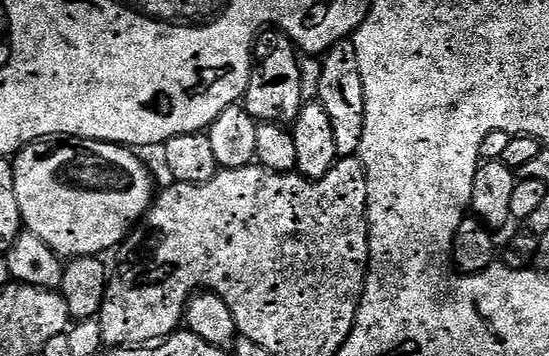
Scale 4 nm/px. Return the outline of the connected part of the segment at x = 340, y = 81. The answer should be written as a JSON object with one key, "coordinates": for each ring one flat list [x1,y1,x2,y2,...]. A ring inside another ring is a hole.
{"coordinates":[[352,39,336,41,330,49,325,50,320,61,321,74,317,77,317,93,321,96,318,97,319,103,327,111,327,119,331,119,338,158,354,156,361,148,365,126,363,75,359,75,359,55,355,52,355,43]]}

